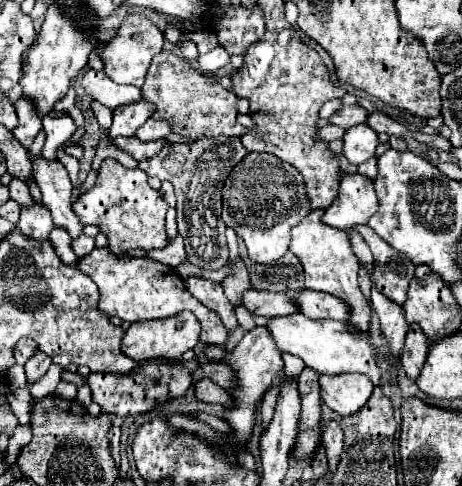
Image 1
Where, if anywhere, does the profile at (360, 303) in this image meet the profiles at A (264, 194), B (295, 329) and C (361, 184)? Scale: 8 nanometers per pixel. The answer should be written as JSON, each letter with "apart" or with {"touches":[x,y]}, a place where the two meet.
{"A":{"touches":[292,227]},"B":{"touches":[355,329]},"C":{"touches":[330,225]}}

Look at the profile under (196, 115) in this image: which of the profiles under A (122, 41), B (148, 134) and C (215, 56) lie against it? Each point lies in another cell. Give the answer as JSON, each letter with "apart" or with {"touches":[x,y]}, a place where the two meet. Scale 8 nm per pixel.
{"A":{"touches":[149,67]},"B":{"touches":[163,120]},"C":{"touches":[200,71]}}

